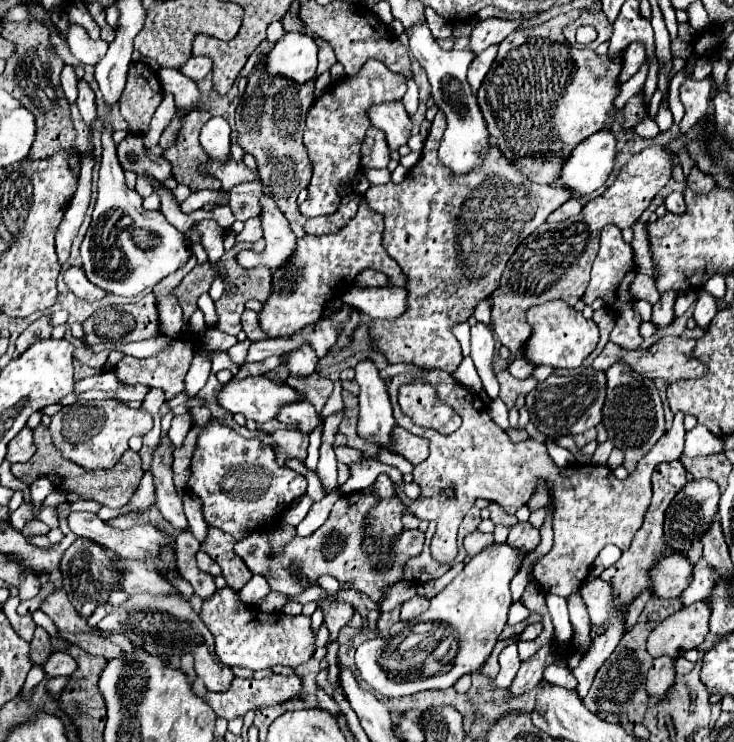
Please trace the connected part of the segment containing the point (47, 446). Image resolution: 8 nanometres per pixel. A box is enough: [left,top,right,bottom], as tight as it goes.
[11,426,143,508]

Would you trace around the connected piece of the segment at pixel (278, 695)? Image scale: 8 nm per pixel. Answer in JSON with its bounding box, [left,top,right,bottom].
[203,674,301,720]

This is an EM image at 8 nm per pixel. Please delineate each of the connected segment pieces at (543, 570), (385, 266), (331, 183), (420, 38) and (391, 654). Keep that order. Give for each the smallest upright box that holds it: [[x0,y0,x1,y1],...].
[[387,368,685,598],[259,198,405,338],[299,60,407,218],[407,22,491,174],[355,544,521,698]]

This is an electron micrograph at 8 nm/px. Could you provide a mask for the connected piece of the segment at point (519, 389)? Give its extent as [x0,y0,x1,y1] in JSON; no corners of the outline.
[497,370,539,408]

